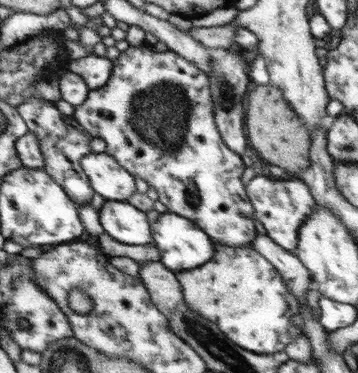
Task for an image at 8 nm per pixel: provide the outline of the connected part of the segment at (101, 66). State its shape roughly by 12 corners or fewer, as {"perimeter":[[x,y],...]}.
{"perimeter":[[91,53],[70,62],[91,90],[112,76],[115,63]]}

